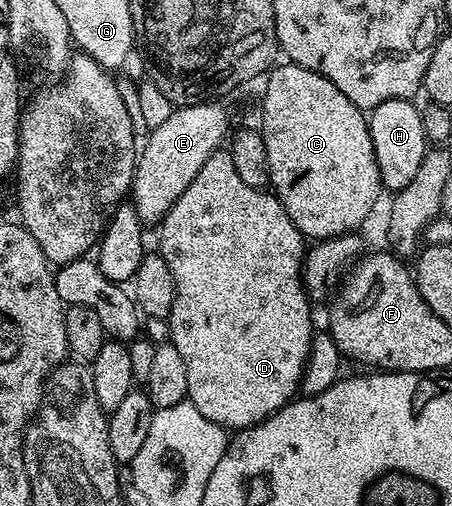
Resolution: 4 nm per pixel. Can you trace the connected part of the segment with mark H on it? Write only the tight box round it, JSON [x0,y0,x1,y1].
[367,99,430,193]

